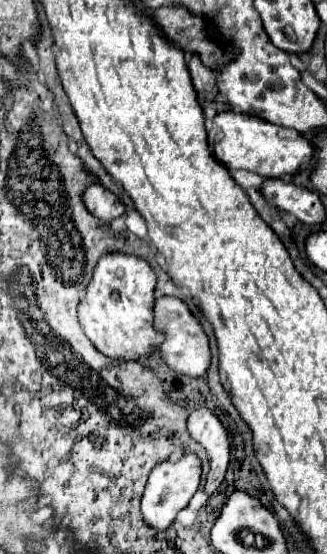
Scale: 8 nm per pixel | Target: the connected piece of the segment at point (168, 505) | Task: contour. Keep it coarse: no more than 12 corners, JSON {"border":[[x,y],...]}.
{"border":[[186,453],[148,477],[144,523],[170,527],[200,485],[200,459]]}

